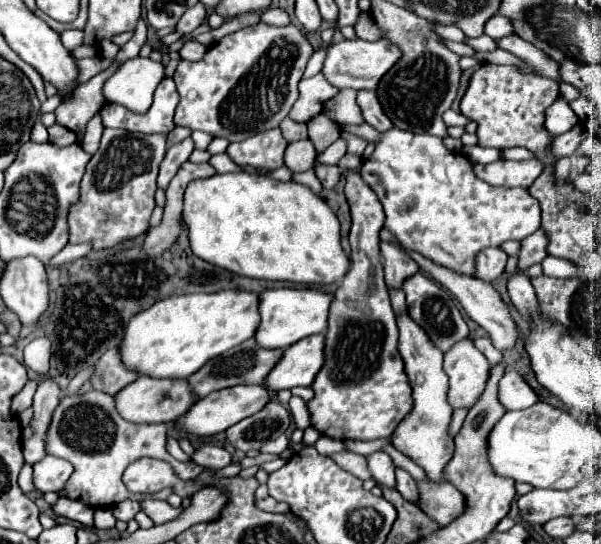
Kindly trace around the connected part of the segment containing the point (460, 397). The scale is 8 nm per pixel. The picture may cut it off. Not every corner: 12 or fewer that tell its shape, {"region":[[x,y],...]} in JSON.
{"region":[[467,338],[445,354],[449,404],[469,408],[487,384],[487,358]]}

